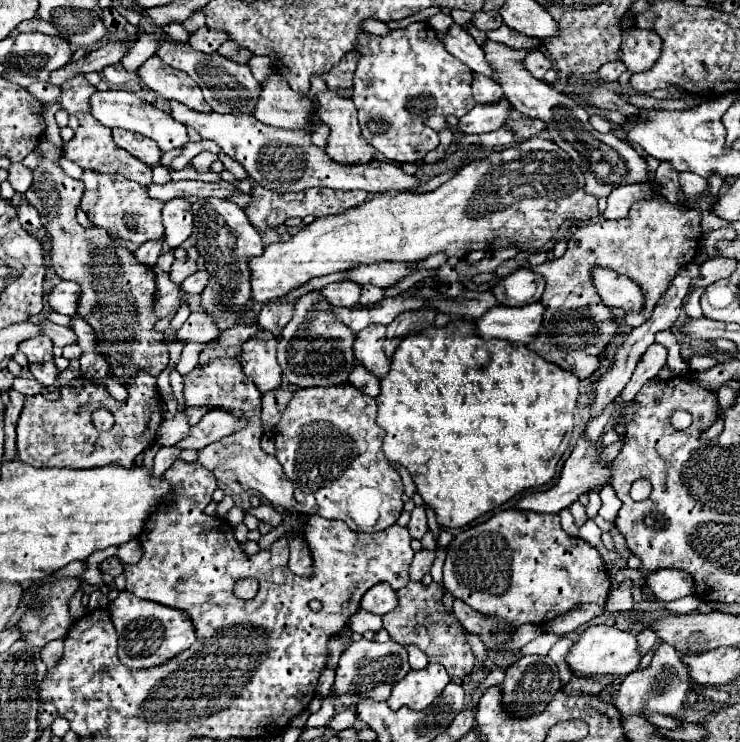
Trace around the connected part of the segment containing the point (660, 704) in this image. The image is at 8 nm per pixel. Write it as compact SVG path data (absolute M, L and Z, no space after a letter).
M660 644L652 656L650 668L642 670L640 674L628 674L616 692L600 692L600 694L604 696L604 700L608 704L614 704L622 716L632 716L632 714L644 716L648 712L676 716L684 706L684 696L686 696L688 688L690 688L688 670L684 670L684 664L680 664L676 650L668 644Z

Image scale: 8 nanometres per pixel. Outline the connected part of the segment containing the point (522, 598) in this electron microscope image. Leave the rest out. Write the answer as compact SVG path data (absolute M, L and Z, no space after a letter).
M504 510L494 514L484 524L456 534L448 546L443 566L443 585L454 598L468 602L480 614L500 616L516 626L552 620L558 614L586 602L604 604L610 592L608 572L598 550L580 538L568 536L560 528L558 514L536 514L530 510Z

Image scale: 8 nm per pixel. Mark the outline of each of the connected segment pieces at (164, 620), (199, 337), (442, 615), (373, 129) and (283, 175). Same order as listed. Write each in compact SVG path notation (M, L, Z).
M120 592L110 604L110 618L118 632L118 658L130 670L142 670L166 664L190 648L196 640L196 630L190 616L184 610L174 610L158 602L140 600L132 592Z
M192 312L188 316L188 320L182 324L182 328L178 330L178 340L184 342L210 342L220 334L218 324L214 322L214 318L206 312Z
M408 582L406 588L400 588L396 594L398 594L396 610L382 616L384 628L390 634L390 638L402 646L410 644L418 646L428 656L428 662L442 664L452 680L470 676L474 670L474 654L464 636L466 630L456 620L456 616L446 610L442 602L444 588L436 582L432 582L430 586L424 586L422 582Z
M410 24L402 30L392 30L386 36L374 36L374 34L360 34L358 42L368 42L366 52L360 56L356 72L354 72L354 104L358 108L358 122L362 128L362 136L388 160L394 162L412 162L422 164L424 156L430 152L428 148L436 148L436 138L426 132L424 120L432 114L448 116L454 114L456 118L468 114L468 110L474 108L472 98L472 70L464 68L460 60L456 60L444 46L440 46L440 40L436 38L436 32L426 24Z
M170 102L170 114L174 120L192 126L198 130L198 134L206 140L214 140L222 146L224 154L234 158L244 166L250 180L260 184L266 190L272 192L302 192L312 186L324 186L332 190L366 190L370 194L382 194L388 190L394 192L408 192L420 186L418 178L412 174L406 174L398 164L392 162L380 162L374 160L372 164L360 164L356 168L344 168L342 164L336 164L332 158L326 156L326 152L312 144L310 132L306 130L280 130L272 126L260 124L250 114L204 114L204 112L192 112L190 108L184 108L182 104Z

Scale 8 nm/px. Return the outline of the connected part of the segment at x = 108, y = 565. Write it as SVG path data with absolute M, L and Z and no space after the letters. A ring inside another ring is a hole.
M112 556L112 558L108 558L108 560L104 560L104 562L100 564L100 570L106 572L106 574L110 574L110 576L120 576L122 570L124 570L124 564L120 564L120 560L116 560L116 558Z

